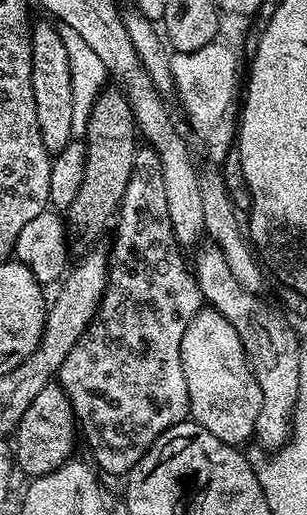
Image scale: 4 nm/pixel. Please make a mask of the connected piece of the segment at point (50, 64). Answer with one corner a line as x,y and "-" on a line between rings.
54,23
31,25
31,81
33,82
33,102
37,102
37,126
41,130
41,142
45,142
47,151
54,154
65,150
65,146
73,139
73,78
69,74
69,54
65,50
65,42
61,42
59,28

